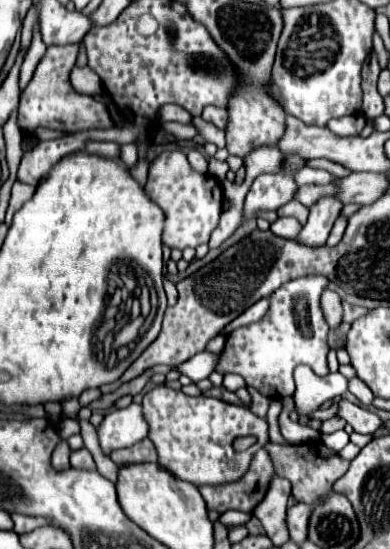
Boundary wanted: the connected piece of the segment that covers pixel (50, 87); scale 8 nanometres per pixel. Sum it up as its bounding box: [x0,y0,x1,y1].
[19,45,113,133]

